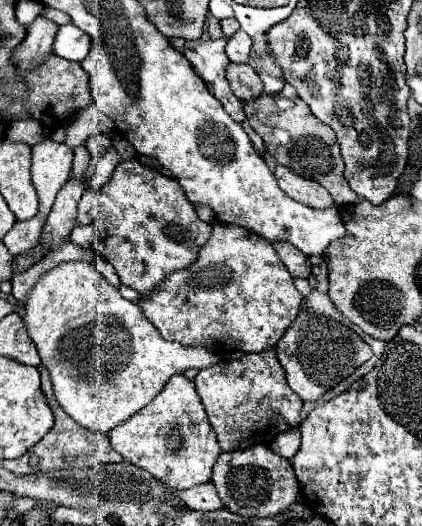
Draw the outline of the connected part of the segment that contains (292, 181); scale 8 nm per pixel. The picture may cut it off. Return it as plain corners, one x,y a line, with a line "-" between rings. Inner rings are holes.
278,165
274,171
280,189
290,197
296,199
312,209
330,209
334,205
332,195
316,181
304,179
300,175
296,175
294,171
290,171
284,165

